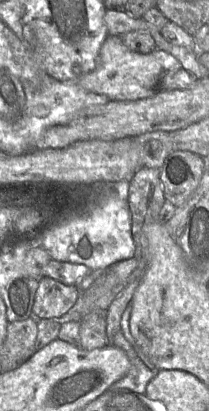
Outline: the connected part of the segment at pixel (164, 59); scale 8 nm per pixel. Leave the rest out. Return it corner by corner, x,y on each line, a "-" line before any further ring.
108,35
101,46
97,67
79,79
78,84
87,91
105,95
109,100
135,101
160,92
163,79
181,68
178,59
168,52
154,49
149,54
139,54
128,49
119,36

